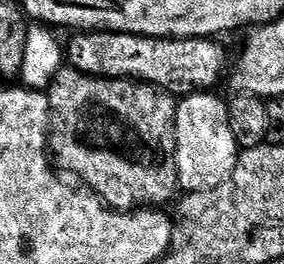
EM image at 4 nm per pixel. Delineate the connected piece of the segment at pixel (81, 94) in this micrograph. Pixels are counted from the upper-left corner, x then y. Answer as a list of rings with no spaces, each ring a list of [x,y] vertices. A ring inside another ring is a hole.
[[[64,68],[51,83],[49,97],[49,150],[53,155],[54,165],[64,175],[72,174],[83,183],[87,178],[83,170],[115,170],[115,174],[159,174],[159,170],[163,170],[163,186],[159,186],[159,182],[151,182],[151,186],[135,186],[135,182],[131,182],[131,186],[94,186],[90,189],[111,209],[124,212],[140,208],[166,207],[166,202],[177,194],[179,177],[175,163],[176,95],[145,82],[133,82],[125,78],[95,78],[92,74],[83,74],[80,70]]]

